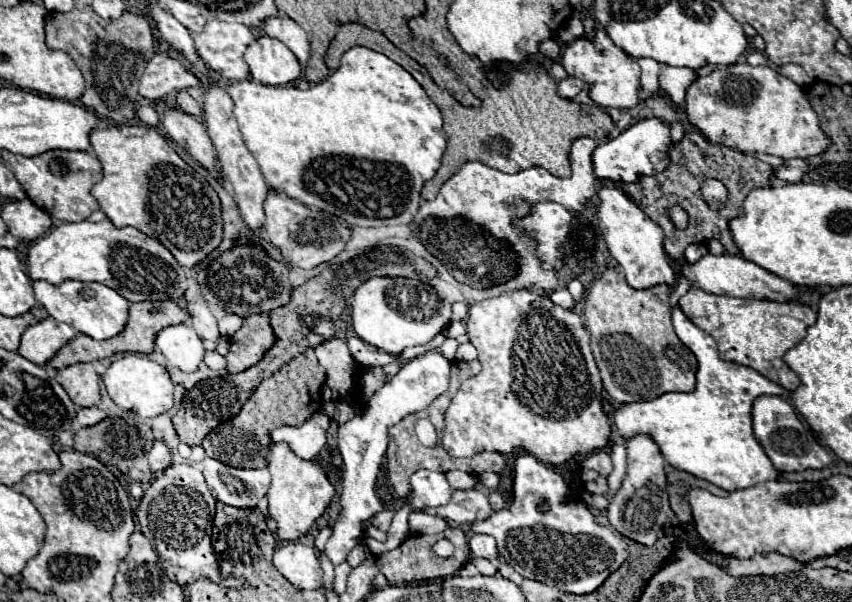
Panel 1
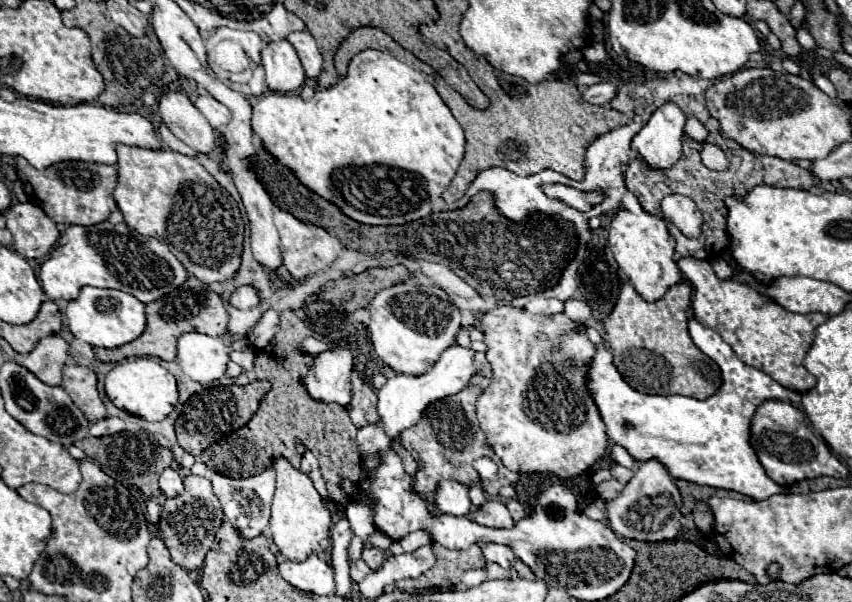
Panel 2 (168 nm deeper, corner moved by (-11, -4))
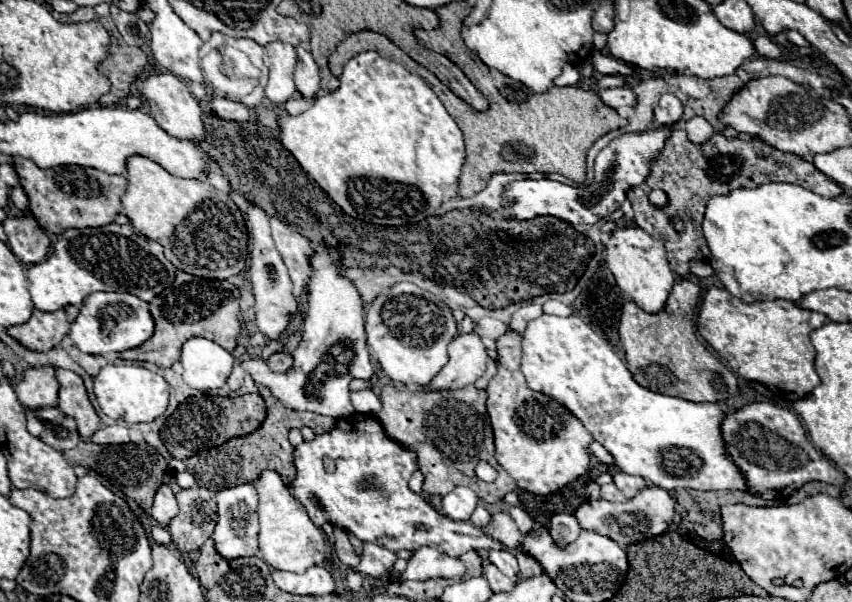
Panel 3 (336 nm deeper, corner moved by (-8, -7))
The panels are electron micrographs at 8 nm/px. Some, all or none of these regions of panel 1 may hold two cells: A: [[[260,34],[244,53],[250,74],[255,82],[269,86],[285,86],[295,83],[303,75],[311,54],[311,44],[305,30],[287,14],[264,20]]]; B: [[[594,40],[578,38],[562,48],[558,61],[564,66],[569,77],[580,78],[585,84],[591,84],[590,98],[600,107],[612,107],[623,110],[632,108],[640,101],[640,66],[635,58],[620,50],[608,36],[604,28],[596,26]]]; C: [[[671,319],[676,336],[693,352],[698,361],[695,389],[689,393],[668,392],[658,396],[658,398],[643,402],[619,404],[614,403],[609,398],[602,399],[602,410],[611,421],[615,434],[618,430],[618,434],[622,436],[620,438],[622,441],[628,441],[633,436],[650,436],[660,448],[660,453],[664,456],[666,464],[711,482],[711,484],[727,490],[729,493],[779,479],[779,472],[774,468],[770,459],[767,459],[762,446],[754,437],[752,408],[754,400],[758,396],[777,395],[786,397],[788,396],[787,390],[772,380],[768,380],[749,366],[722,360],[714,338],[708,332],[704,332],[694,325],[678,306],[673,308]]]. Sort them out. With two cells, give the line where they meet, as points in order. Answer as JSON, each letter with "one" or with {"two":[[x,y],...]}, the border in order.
{"A":{"two":[[261,33],[279,39],[290,50],[302,68]]},"B":"one","C":"one"}

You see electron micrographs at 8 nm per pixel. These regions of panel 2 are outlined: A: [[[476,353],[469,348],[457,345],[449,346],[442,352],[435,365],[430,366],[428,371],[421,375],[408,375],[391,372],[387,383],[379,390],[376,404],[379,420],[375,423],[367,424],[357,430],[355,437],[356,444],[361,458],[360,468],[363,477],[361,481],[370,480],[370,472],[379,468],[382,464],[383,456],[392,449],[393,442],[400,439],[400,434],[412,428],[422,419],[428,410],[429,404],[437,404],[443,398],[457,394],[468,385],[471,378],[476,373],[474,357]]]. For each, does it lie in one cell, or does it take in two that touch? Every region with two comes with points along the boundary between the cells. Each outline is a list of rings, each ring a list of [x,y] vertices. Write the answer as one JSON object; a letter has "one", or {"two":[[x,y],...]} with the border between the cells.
{"A":"one"}

